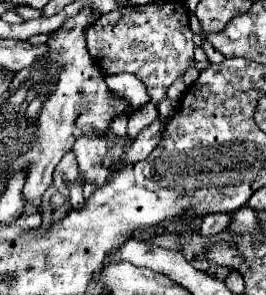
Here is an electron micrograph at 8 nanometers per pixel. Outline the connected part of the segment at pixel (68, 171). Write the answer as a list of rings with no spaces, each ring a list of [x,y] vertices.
[[[67,152],[67,156],[61,158],[61,162],[57,164],[55,174],[53,174],[53,186],[65,198],[69,198],[69,188],[67,188],[69,182],[77,182],[81,186],[85,184],[85,178],[81,176],[81,172],[77,168],[77,160],[73,158],[73,152]]]

